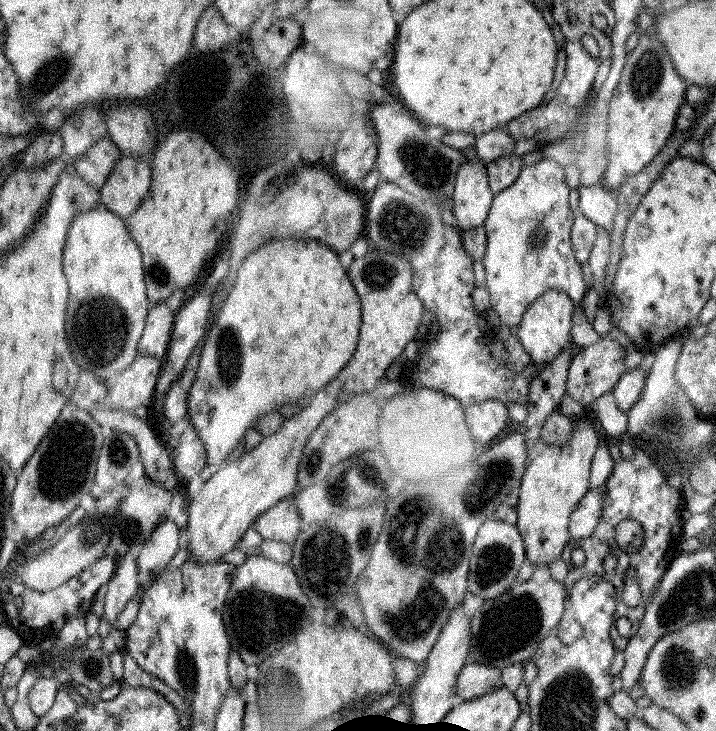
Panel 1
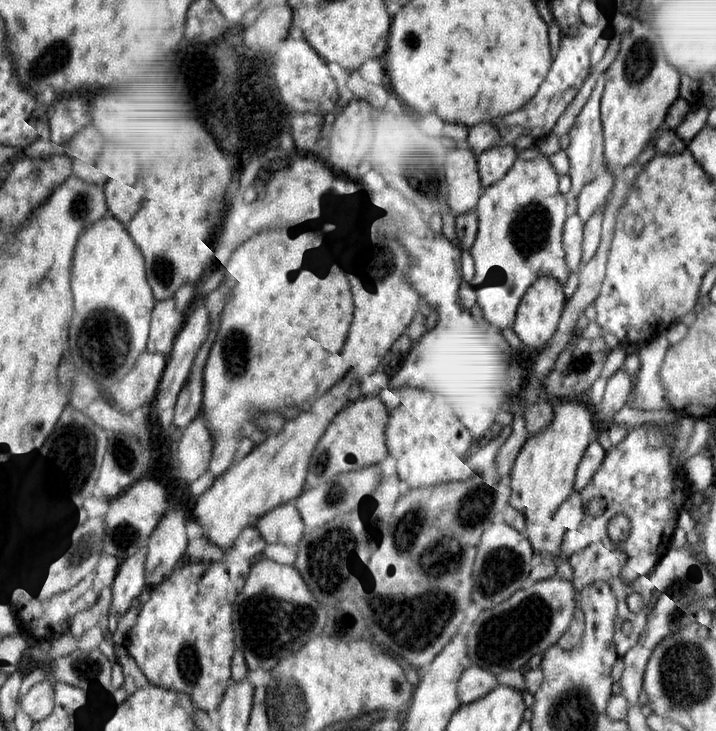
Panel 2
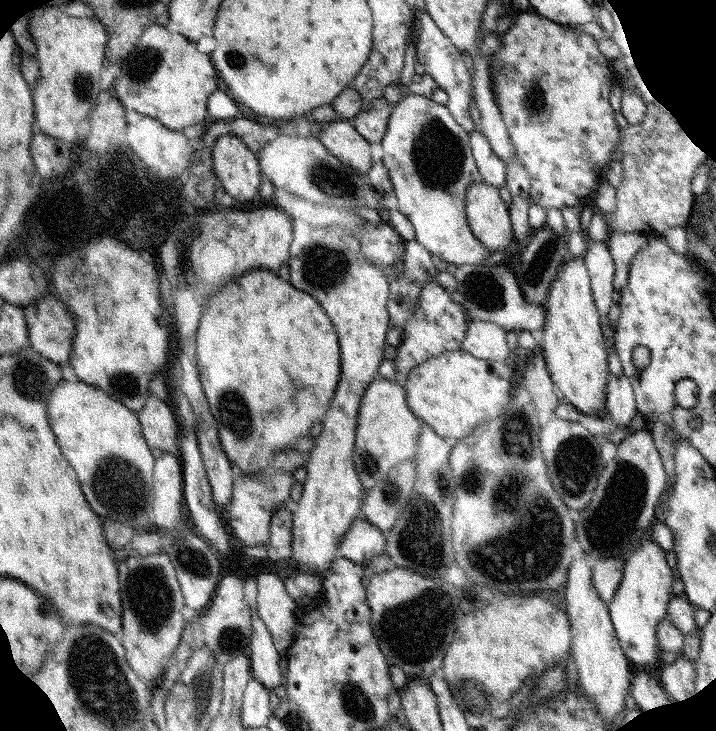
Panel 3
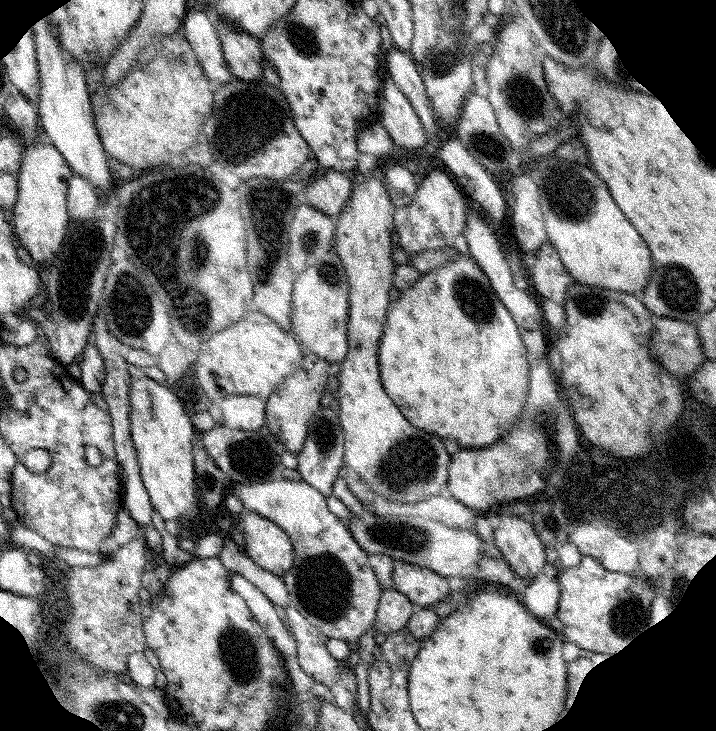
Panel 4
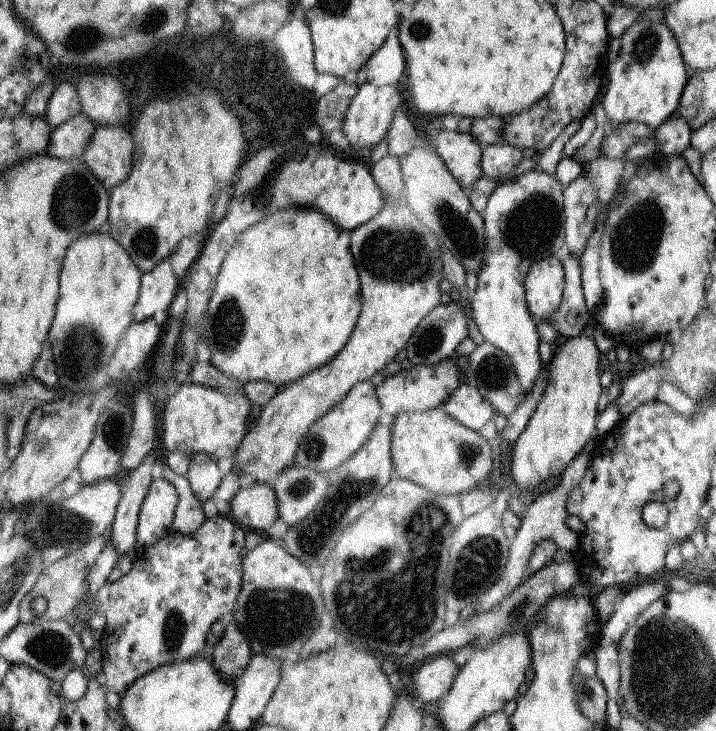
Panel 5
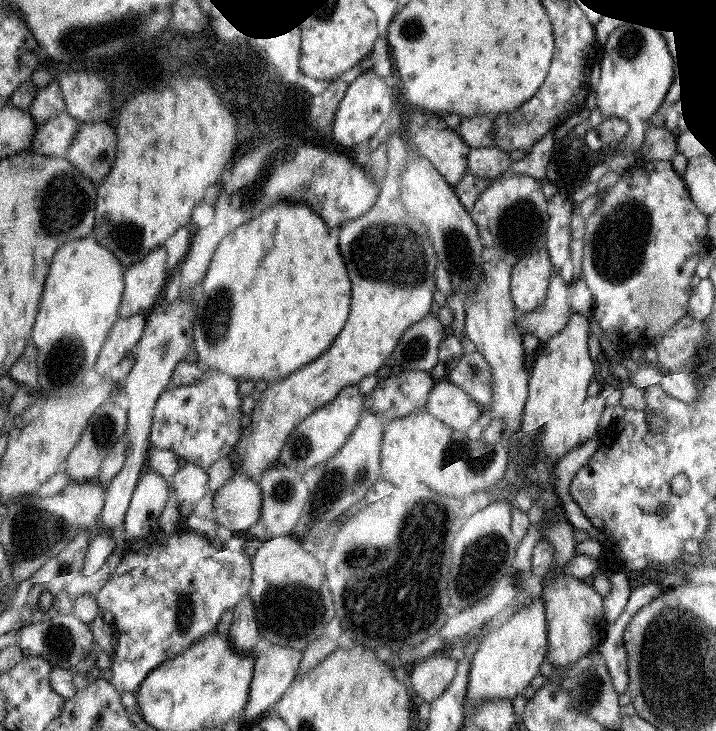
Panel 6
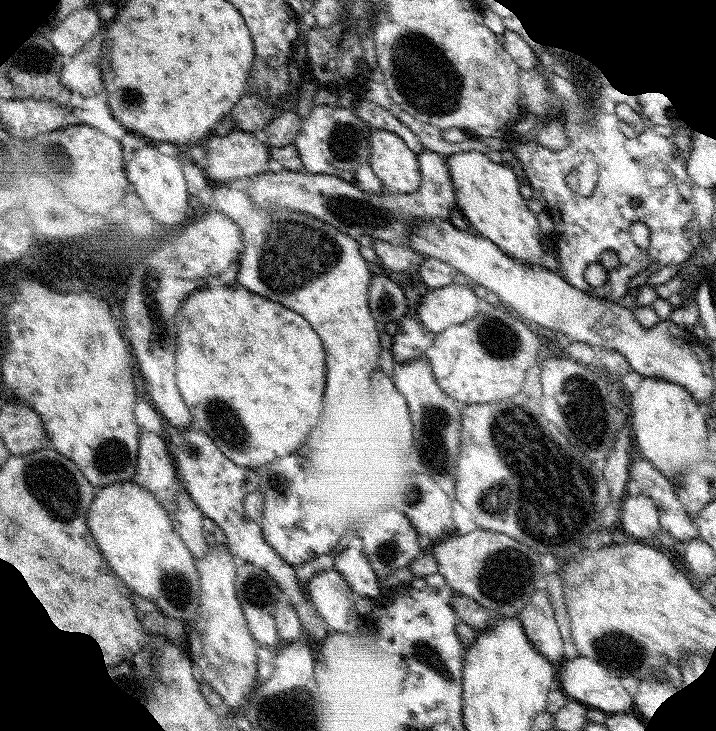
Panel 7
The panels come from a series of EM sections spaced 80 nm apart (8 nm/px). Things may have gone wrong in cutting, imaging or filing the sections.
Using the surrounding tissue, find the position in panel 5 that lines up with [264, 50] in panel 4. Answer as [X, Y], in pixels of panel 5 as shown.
[210, 660]

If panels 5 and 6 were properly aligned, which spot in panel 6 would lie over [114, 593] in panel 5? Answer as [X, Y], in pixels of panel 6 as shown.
[126, 590]

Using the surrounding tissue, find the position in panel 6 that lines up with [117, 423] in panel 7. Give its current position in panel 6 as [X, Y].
[152, 214]

